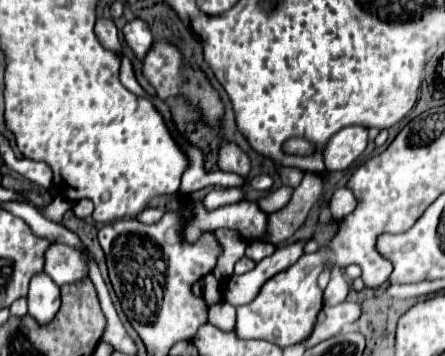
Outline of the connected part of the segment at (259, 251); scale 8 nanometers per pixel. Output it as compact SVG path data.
M253 241L245 249L245 257L253 259L253 261L261 261L261 259L269 257L273 251L275 251L275 245L271 245L271 243L255 243Z

